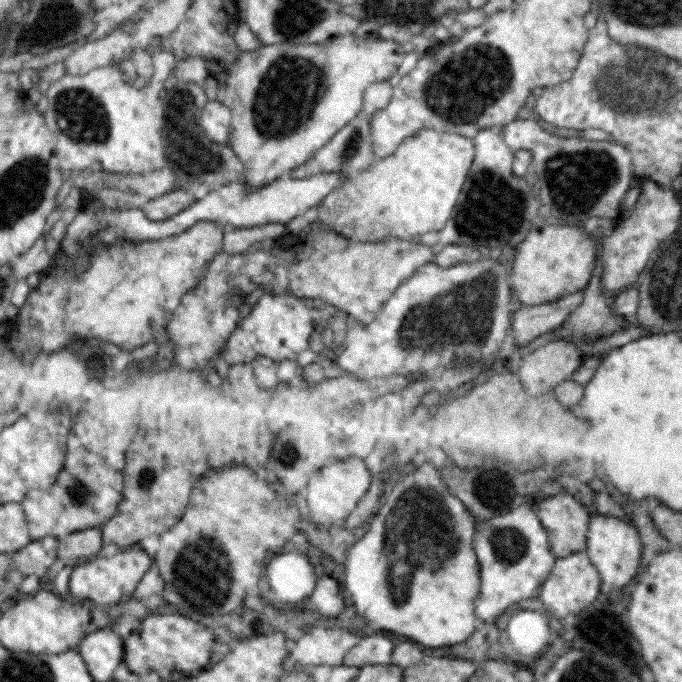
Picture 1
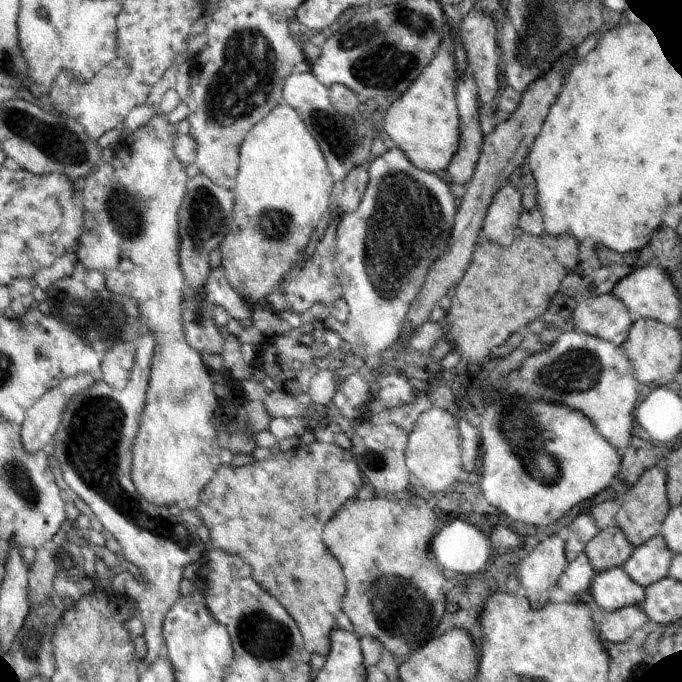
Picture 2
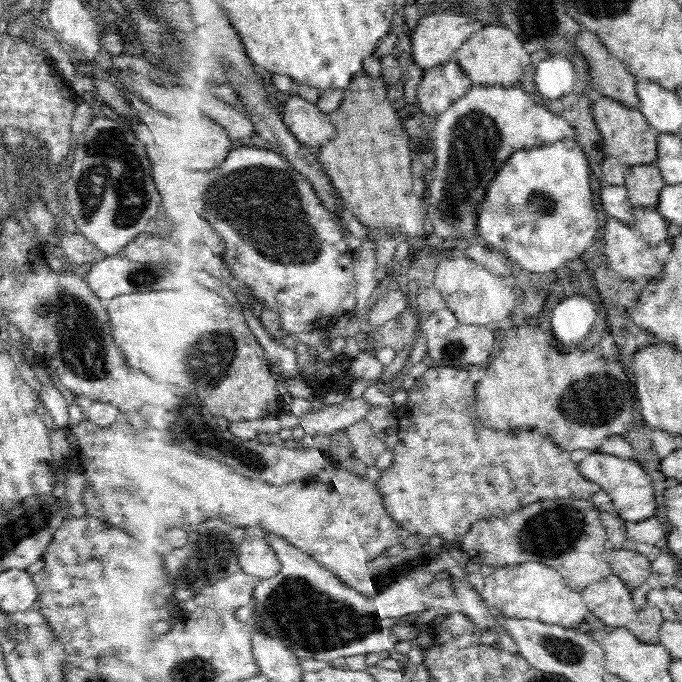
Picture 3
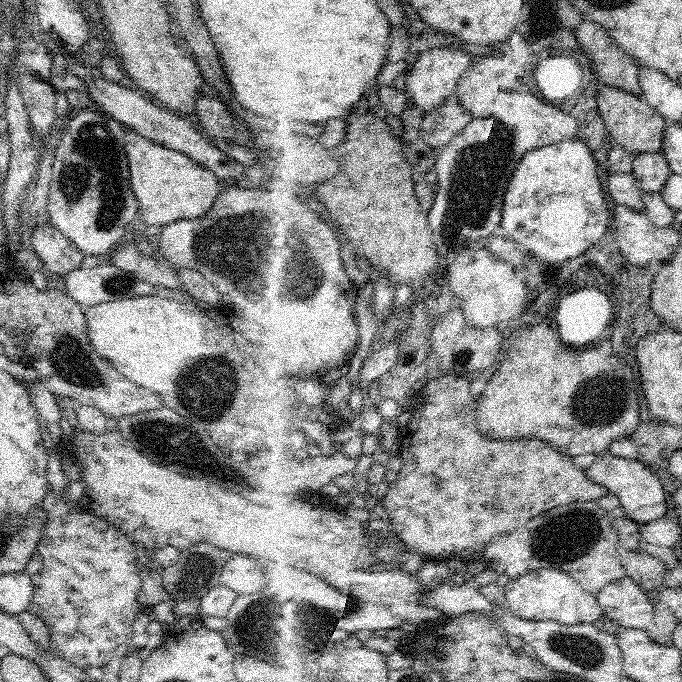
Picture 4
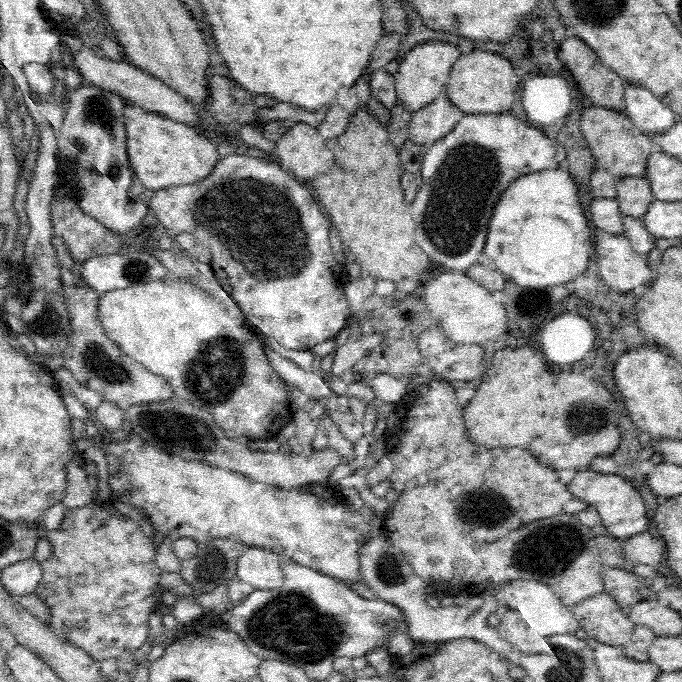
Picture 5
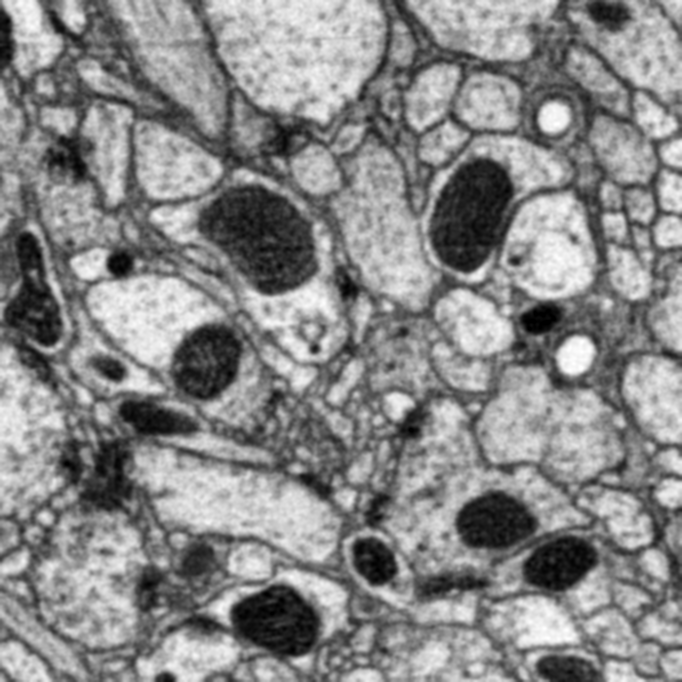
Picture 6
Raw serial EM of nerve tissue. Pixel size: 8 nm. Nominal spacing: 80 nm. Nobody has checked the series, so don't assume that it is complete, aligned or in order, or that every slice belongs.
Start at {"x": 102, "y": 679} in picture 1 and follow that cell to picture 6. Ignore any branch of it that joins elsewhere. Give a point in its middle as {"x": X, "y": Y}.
{"x": 673, "y": 493}

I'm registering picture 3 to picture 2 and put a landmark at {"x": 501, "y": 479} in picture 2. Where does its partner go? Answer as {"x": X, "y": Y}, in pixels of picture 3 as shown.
{"x": 533, "y": 246}

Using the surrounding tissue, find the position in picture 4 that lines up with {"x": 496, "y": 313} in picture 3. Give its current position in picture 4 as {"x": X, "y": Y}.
{"x": 509, "y": 306}

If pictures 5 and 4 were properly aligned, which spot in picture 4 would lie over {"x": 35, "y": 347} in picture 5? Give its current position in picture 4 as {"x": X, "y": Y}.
{"x": 14, "y": 360}

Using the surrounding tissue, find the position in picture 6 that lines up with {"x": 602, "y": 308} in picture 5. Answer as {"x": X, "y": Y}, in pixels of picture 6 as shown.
{"x": 612, "y": 319}

